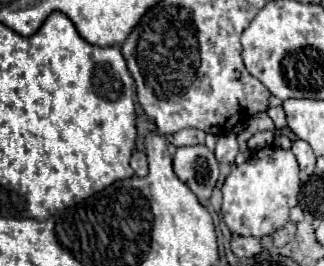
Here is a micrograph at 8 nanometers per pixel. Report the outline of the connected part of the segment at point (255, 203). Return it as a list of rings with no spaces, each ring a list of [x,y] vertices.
[[[266,146],[254,152],[244,164],[234,166],[222,184],[222,208],[220,216],[226,222],[232,236],[264,238],[288,224],[292,206],[298,202],[300,174],[296,158],[290,150],[278,146]]]

